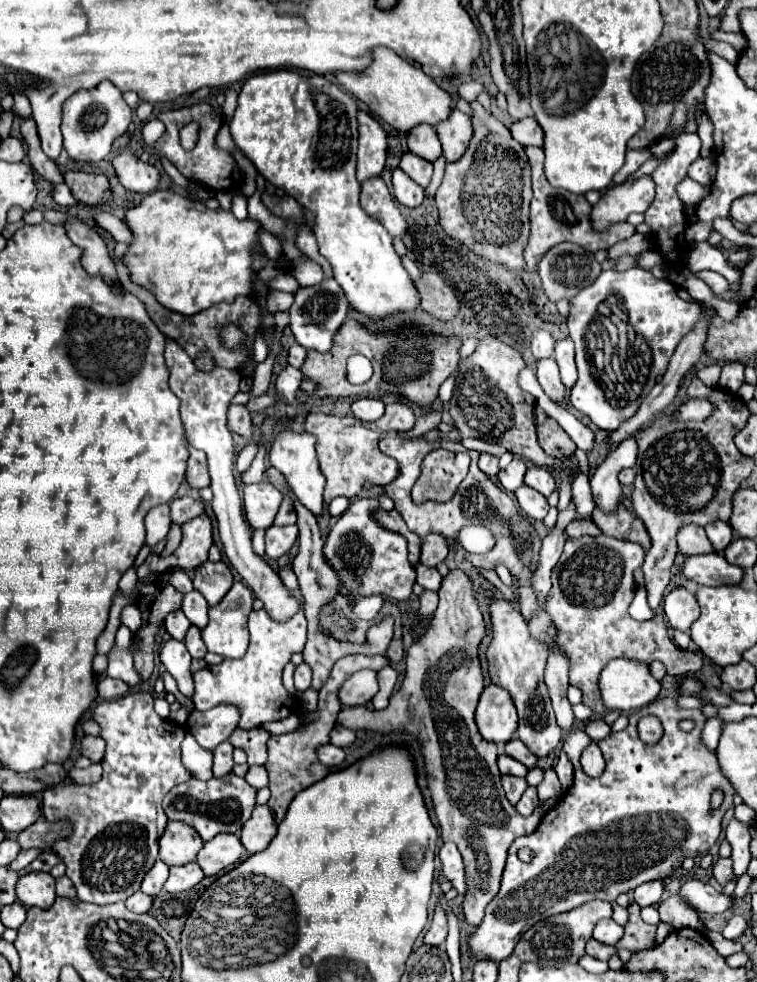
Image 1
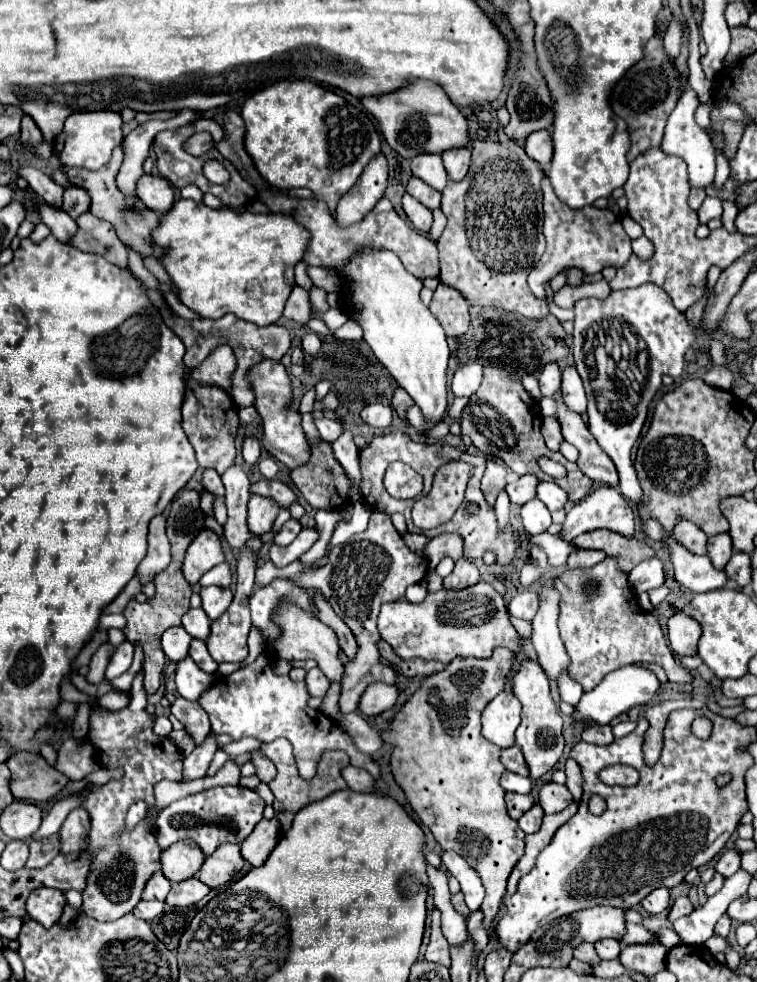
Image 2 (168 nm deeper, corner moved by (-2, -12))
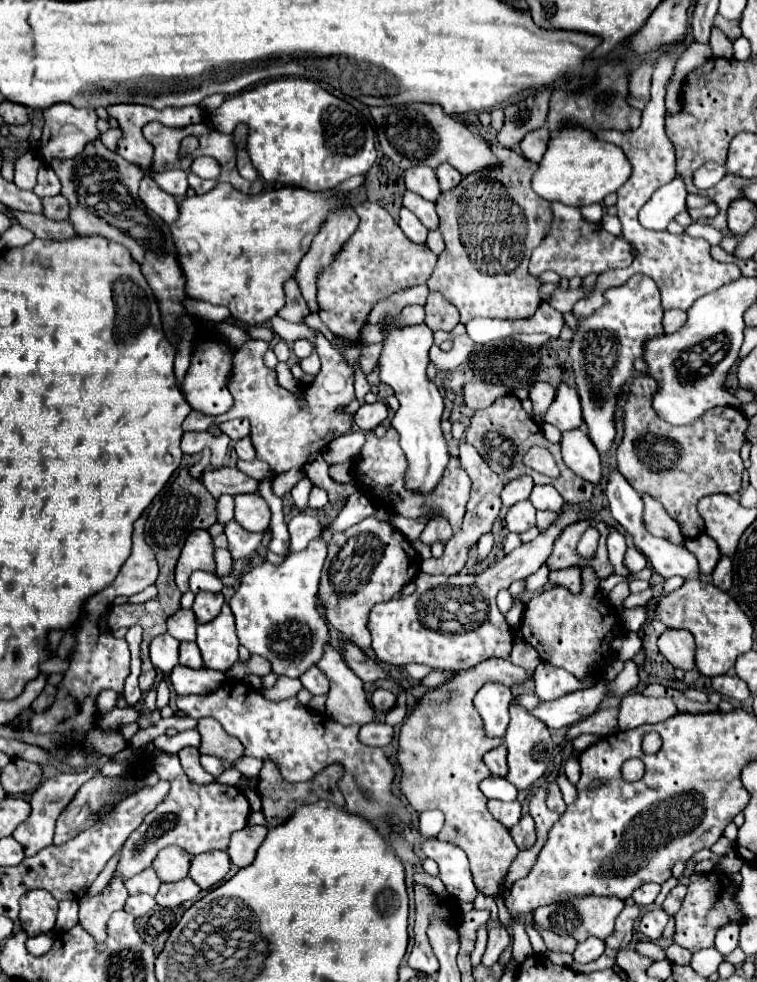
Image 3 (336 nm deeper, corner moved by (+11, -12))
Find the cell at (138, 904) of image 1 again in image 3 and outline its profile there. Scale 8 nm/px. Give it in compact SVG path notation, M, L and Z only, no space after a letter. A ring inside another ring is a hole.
M135 895L135 897L127 899L123 909L127 913L131 913L133 917L141 917L141 915L149 913L153 907L155 907L155 899L151 895Z

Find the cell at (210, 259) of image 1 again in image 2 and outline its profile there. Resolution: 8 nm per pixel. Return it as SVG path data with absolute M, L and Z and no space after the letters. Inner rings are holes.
M180 199L172 211L160 217L160 227L154 229L154 241L166 247L162 265L180 289L180 301L206 319L220 319L226 313L240 315L240 319L256 325L272 325L282 317L284 305L294 287L294 265L302 259L310 233L292 217L280 213L238 213L234 209L210 209L202 203Z

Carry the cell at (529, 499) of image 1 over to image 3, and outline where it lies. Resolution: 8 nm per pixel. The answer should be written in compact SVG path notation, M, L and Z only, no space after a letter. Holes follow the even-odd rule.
M519 501L507 513L507 529L513 533L525 533L531 527L535 527L535 507L531 501Z

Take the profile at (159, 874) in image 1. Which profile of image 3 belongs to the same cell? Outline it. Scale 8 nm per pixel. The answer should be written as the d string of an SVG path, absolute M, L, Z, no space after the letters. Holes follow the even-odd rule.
M147 869L147 871L141 871L139 875L133 875L131 879L125 879L125 887L129 891L129 895L139 895L139 893L147 893L151 897L157 895L159 891L159 877L155 875L153 869Z

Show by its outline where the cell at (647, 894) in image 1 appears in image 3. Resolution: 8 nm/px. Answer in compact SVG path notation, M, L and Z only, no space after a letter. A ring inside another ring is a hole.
M643 883L631 897L637 905L651 905L655 901L655 897L659 895L661 891L661 885L657 883Z

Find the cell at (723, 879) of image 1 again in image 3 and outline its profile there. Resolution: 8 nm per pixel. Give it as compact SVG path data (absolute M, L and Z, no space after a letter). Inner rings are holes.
M693 873L691 875L691 883L687 887L687 895L683 899L683 905L679 909L679 913L675 915L677 921L677 931L675 931L675 943L689 949L691 953L703 947L713 947L713 939L715 939L715 931L731 921L741 921L739 913L737 913L737 905L733 903L733 895L735 895L737 887L727 881L725 877L717 875L717 873Z

